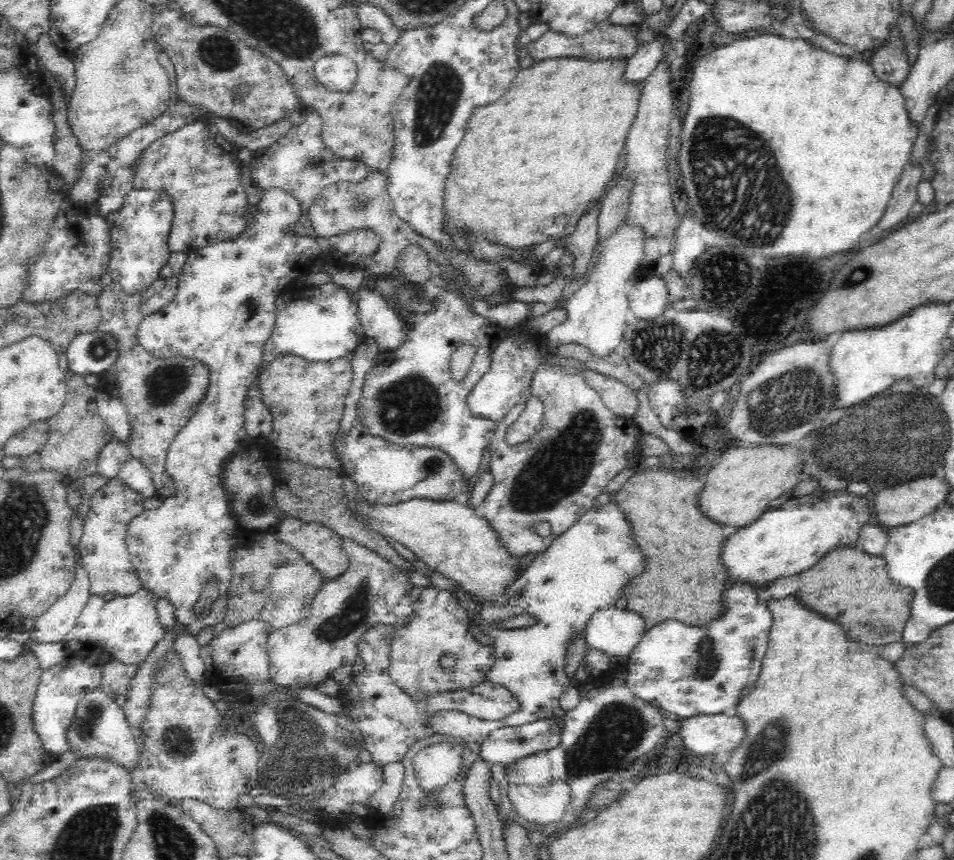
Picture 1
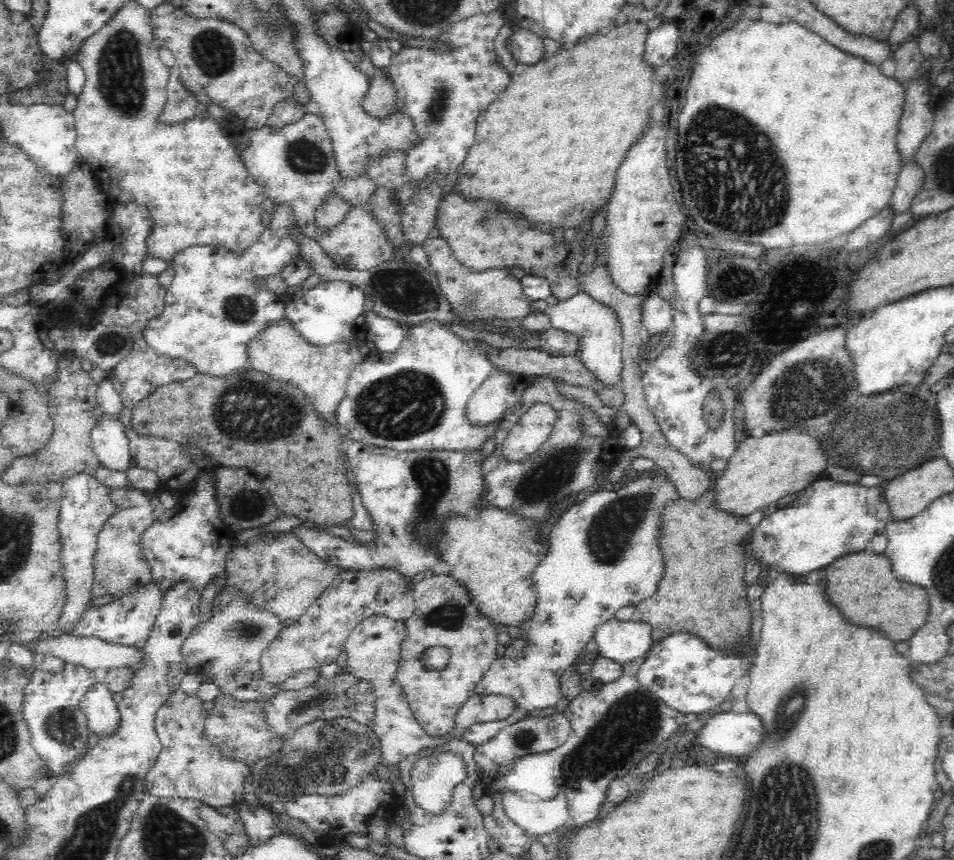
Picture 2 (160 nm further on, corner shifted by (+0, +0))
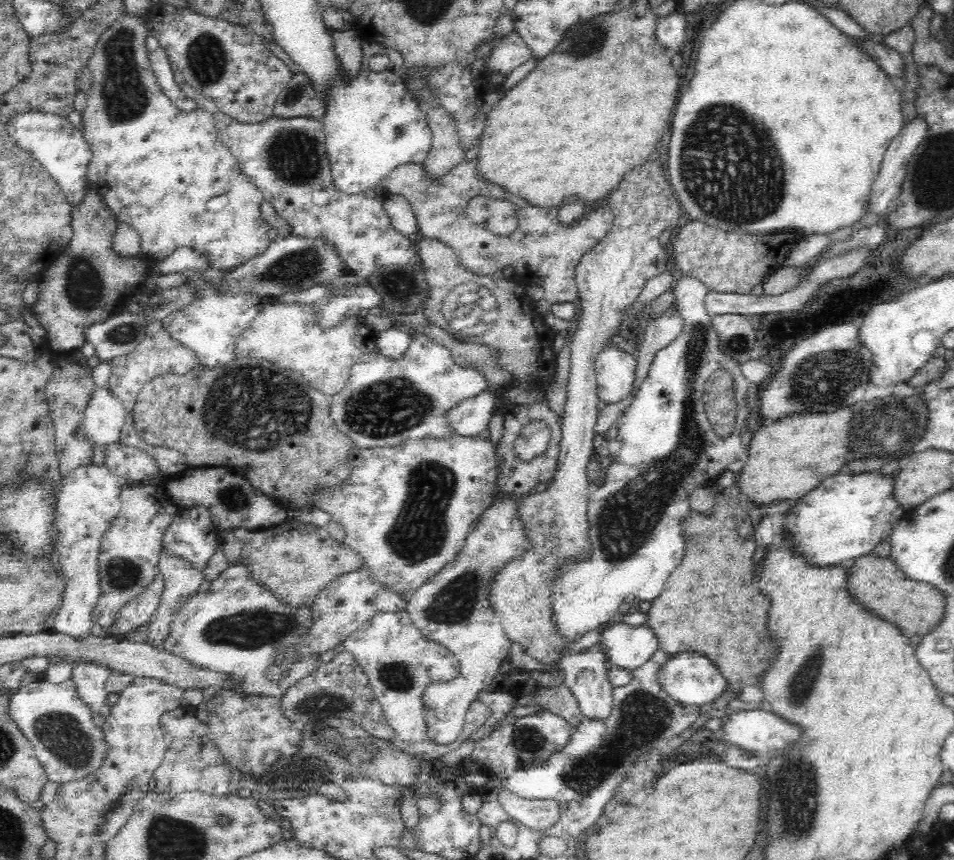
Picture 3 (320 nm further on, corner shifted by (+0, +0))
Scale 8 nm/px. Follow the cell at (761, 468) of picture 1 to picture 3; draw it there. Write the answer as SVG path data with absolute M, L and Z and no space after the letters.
M840 410L820 416L788 416L788 420L780 420L780 424L772 428L759 428L750 441L734 488L740 495L748 495L754 504L768 505L774 500L796 500L806 496L846 464L848 420L850 414Z

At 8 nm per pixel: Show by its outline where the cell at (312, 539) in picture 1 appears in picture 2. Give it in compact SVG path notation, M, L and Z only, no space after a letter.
M348 441L345 454L346 462L354 474L361 502L372 520L373 532L376 536L374 542L351 543L349 540L326 532L324 528L294 526L289 531L324 564L339 568L340 572L389 568L410 581L416 578L418 573L432 570L438 564L438 558L431 550L427 550L427 544L437 533L437 526L441 518L446 513L466 515L470 508L476 507L482 495L485 494L484 480L481 477L482 452L480 450L474 454L428 450L400 452L360 441Z

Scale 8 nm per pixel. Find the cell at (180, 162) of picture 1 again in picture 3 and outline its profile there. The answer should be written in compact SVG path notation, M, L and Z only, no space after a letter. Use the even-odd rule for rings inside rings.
M126 13L98 37L91 50L86 66L91 85L86 108L81 112L81 131L91 152L87 178L90 186L104 194L103 200L117 221L138 232L141 256L147 263L160 262L176 248L186 247L210 257L211 268L230 272L270 246L270 227L260 212L264 195L243 176L238 159L221 143L216 118L203 109L186 117L162 91L146 48L148 35L145 17ZM222 194L228 198L228 204L220 212L210 212L206 208L208 200Z

